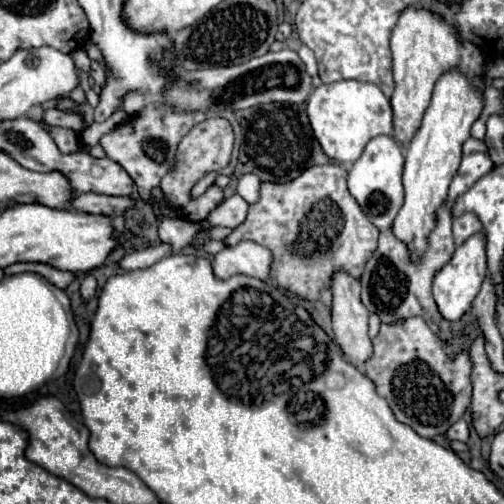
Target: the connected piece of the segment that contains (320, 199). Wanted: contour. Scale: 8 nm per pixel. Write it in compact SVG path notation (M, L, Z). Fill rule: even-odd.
M323 164L323 166L311 166L311 168L307 168L299 178L295 178L295 180L289 182L289 184L271 184L271 182L261 184L261 198L259 198L259 202L257 202L257 204L251 204L249 214L247 214L247 220L245 220L239 228L235 228L235 230L225 238L225 242L227 242L227 246L235 246L235 244L241 242L241 240L251 240L251 242L257 242L257 244L269 248L269 250L273 252L273 256L275 256L273 266L271 266L271 278L275 278L275 282L277 282L281 288L287 288L287 290L299 294L301 298L317 300L321 288L331 286L331 276L333 276L339 268L345 268L345 270L347 270L349 274L353 274L355 278L359 278L359 276L363 274L363 266L365 266L367 258L369 258L369 256L373 254L373 250L377 248L377 238L379 238L379 230L367 220L367 216L363 214L361 206L355 202L355 198L353 198L353 196L349 194L349 190L347 190L347 170L345 170L343 166L339 166L339 164Z

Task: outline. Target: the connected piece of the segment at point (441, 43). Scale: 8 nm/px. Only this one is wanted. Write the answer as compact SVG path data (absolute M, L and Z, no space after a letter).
M407 6L401 12L399 22L393 28L391 52L393 52L393 80L395 80L395 92L391 96L393 126L395 126L393 136L401 146L407 146L415 130L419 128L423 112L427 110L431 100L433 84L443 72L451 68L457 68L469 76L485 72L483 52L475 44L463 42L457 30L443 20L443 14L435 14L421 6Z

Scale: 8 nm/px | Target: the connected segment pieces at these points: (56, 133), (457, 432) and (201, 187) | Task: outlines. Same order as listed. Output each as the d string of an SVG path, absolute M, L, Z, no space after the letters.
M47 128L47 132L53 136L53 140L57 142L57 146L59 146L61 152L71 154L71 152L79 150L77 134L73 130L67 130L67 128Z
M459 420L455 422L449 432L447 432L447 438L449 440L459 440L459 442L467 442L469 440L469 426L465 420Z
M211 172L211 174L207 174L207 176L203 176L195 186L193 186L193 190L191 190L191 198L199 198L213 182L215 182L215 178L219 176L219 172Z

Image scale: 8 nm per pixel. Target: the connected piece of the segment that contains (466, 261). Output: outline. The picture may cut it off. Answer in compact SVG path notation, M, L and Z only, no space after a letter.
M475 234L475 236L467 238L461 246L455 248L455 254L449 260L449 264L443 270L439 270L435 280L433 280L433 298L435 298L439 314L447 322L457 322L457 320L461 320L469 312L471 302L479 294L479 288L483 284L485 274L487 274L485 236L483 234Z

